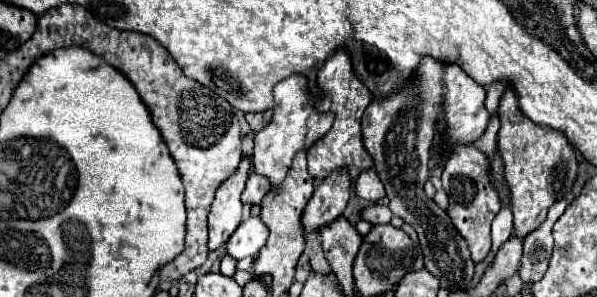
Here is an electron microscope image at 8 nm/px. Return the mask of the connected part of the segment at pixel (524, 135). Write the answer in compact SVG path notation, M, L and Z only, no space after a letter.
M507 88L501 96L501 104L497 108L501 118L501 130L497 136L499 152L505 162L505 178L511 188L511 210L515 218L515 234L527 236L537 230L539 224L547 218L547 210L553 202L567 196L573 186L577 174L577 150L567 140L567 136L549 126L535 124L529 120L519 104L513 88Z

